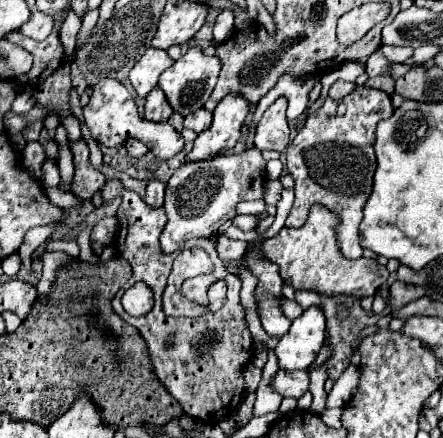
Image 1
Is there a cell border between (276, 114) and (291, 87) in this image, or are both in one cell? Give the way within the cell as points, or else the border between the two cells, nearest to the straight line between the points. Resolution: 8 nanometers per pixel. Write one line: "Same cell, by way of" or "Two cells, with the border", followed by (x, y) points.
Two cells, with the border (255, 147), (256, 128), (264, 112), (279, 97), (286, 97), (288, 99), (287, 119), (289, 121)

